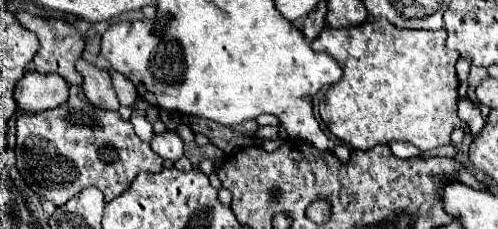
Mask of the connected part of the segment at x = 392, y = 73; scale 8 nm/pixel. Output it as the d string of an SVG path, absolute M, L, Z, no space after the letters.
M381 17L369 19L363 25L351 29L325 27L321 35L311 43L311 47L315 51L325 51L333 55L345 73L341 83L329 87L325 99L319 105L321 119L327 129L351 147L363 151L375 147L381 141L407 141L423 151L451 143L451 131L457 127L467 127L467 123L461 121L457 115L459 79L455 73L455 61L459 59L459 53L449 51L445 47L445 39L445 29L399 29Z

